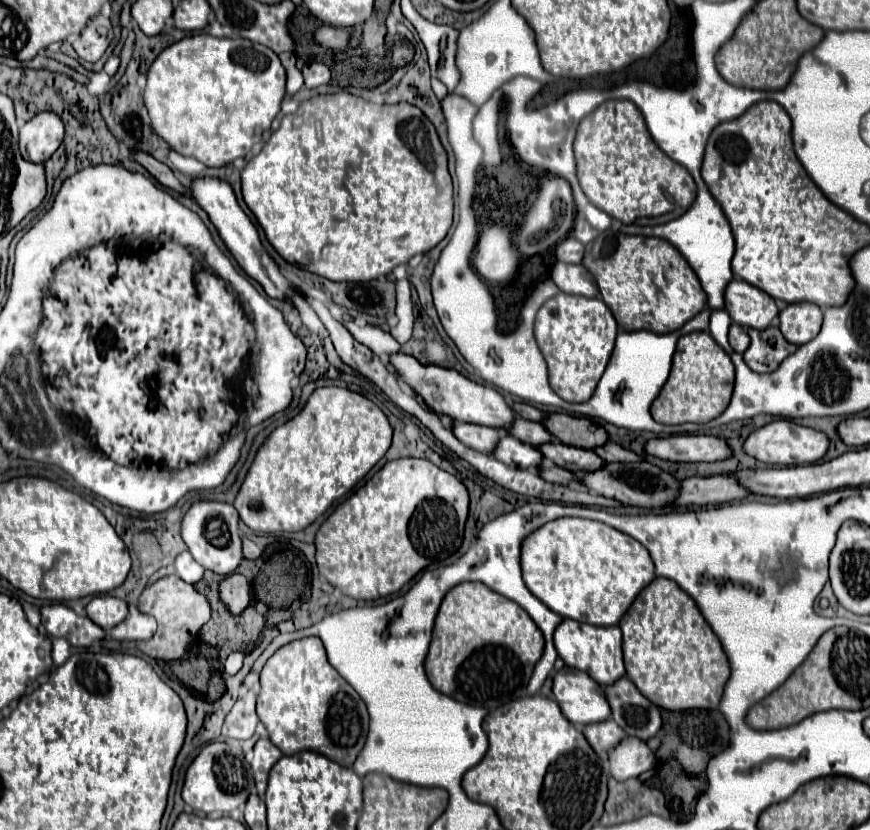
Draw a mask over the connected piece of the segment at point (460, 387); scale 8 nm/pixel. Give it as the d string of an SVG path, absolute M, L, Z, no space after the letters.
M402 352L390 354L388 362L390 366L394 366L394 370L398 370L398 378L402 378L402 382L406 382L406 386L410 386L414 394L422 394L422 400L426 402L426 406L430 406L430 410L438 410L438 414L450 414L454 422L472 422L472 424L506 430L514 420L512 408L504 402L504 398L494 388L476 384L466 376L458 374L456 370L448 370L434 364L430 366L420 364L418 360L410 358L410 354L404 356Z

